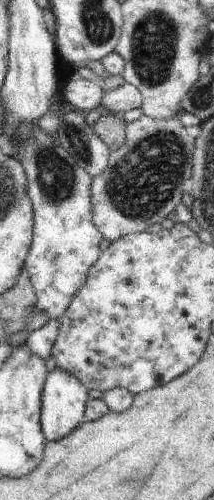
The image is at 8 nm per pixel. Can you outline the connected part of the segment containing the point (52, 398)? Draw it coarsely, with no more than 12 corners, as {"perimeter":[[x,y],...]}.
{"perimeter":[[56,366],[42,396],[48,441],[86,423],[85,384]]}

